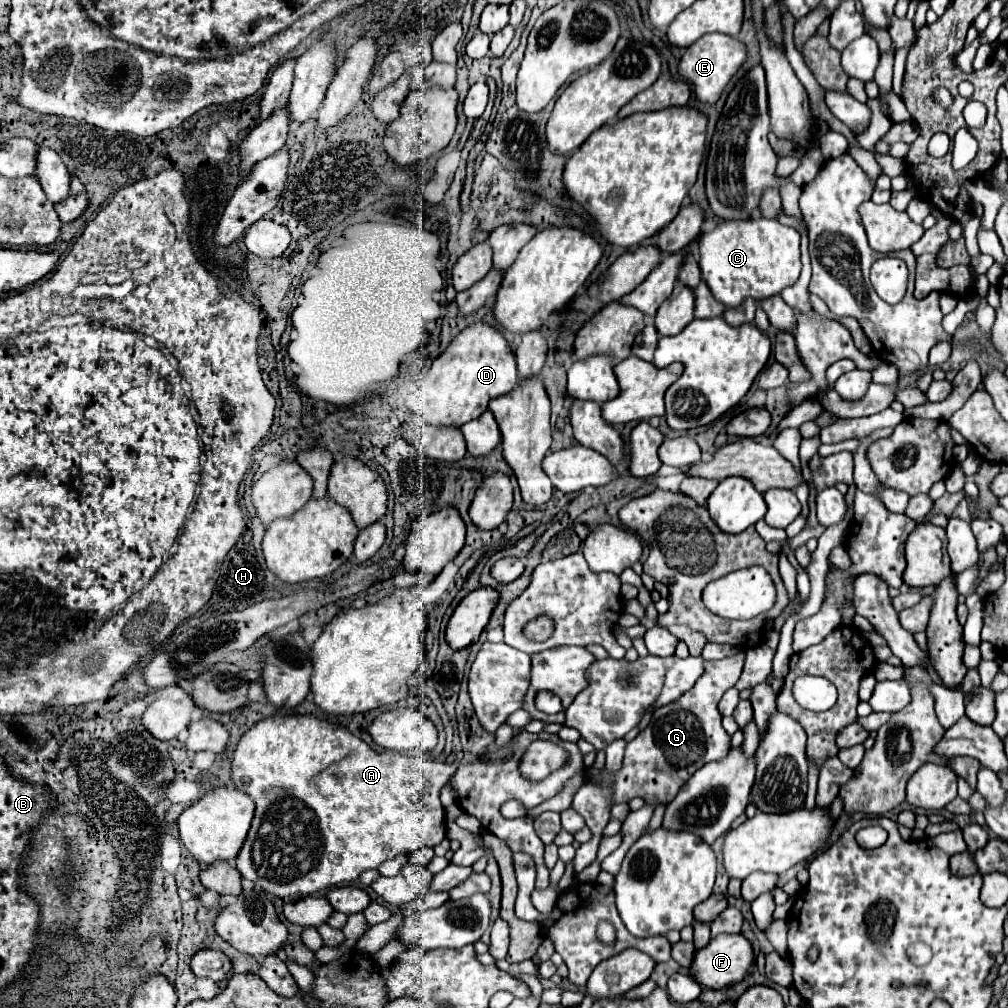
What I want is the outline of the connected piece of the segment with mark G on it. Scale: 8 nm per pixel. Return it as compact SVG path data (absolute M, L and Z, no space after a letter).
M736 653L720 661L704 661L704 673L696 685L680 699L652 713L650 725L626 745L622 769L614 777L614 803L628 803L634 797L642 797L648 805L670 803L696 769L726 757L730 735L722 727L718 701L726 689L736 685L744 657L744 653Z

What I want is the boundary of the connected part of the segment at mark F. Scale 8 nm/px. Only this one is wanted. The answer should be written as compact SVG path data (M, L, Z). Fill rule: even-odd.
M718 935L704 949L696 949L694 961L690 965L690 977L698 981L704 989L722 989L742 981L754 963L754 951L746 937L742 935Z

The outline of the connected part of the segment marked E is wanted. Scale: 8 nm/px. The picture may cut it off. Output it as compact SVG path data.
M710 33L700 37L696 43L692 43L686 53L680 59L680 75L692 85L696 97L702 103L716 103L730 83L730 79L738 73L742 63L746 61L746 45L738 41L736 37L722 35L722 33Z

